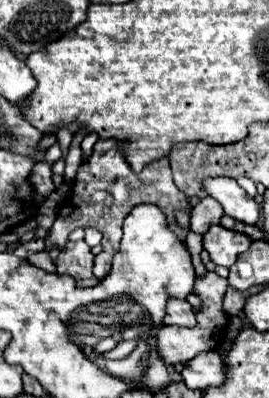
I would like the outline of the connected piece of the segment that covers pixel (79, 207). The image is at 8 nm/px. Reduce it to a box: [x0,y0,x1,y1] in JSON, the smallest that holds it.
[45,140,191,280]

